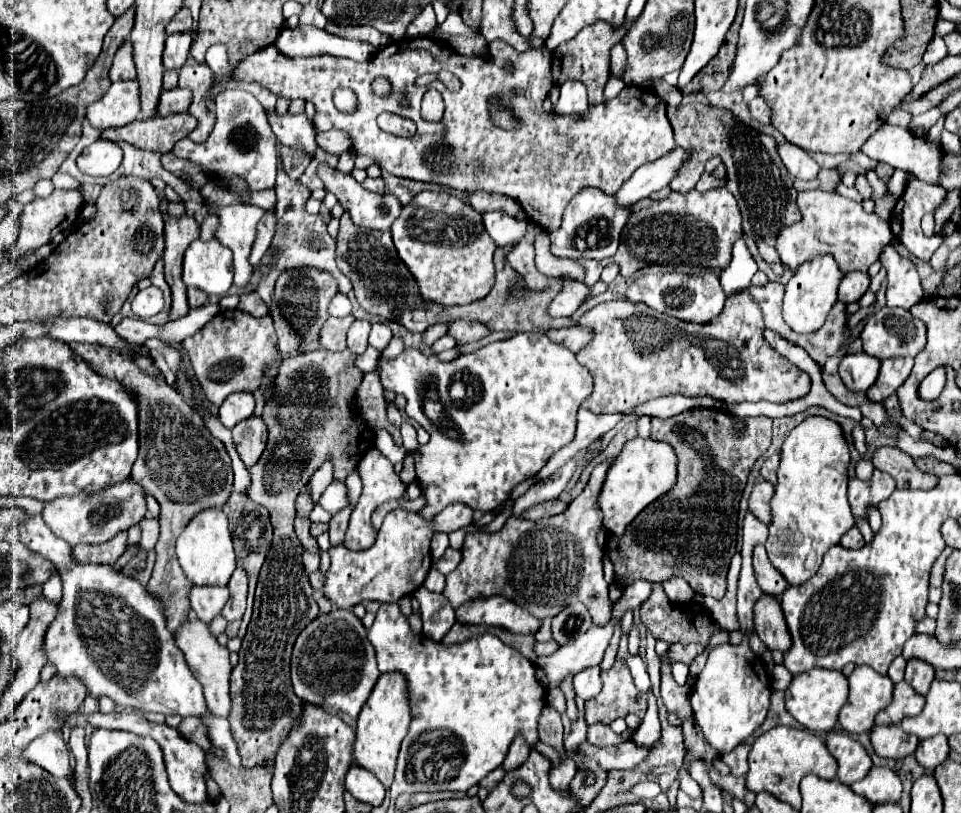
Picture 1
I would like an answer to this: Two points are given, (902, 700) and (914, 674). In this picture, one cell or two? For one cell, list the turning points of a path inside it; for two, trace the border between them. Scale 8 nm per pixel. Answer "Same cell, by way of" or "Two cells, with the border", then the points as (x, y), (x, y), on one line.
Two cells, with the border (904, 680), (909, 685), (911, 685), (911, 687), (913, 687), (913, 689), (915, 689), (917, 693), (920, 693), (921, 695), (925, 696)

